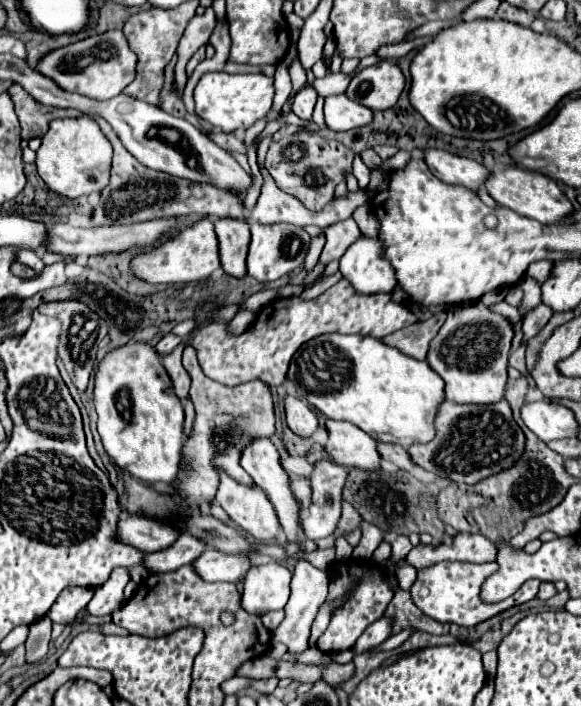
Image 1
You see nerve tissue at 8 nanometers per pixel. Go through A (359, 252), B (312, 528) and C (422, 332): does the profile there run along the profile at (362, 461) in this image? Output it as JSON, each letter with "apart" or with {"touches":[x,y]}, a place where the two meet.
{"A":"apart","B":{"touches":[339,463]},"C":"apart"}

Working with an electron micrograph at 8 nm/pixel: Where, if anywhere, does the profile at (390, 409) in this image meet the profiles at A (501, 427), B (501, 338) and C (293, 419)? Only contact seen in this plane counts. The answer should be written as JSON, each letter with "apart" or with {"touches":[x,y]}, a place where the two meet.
{"A":{"touches":[435,428]},"B":{"touches":[440,376]},"C":{"touches":[303,399]}}

